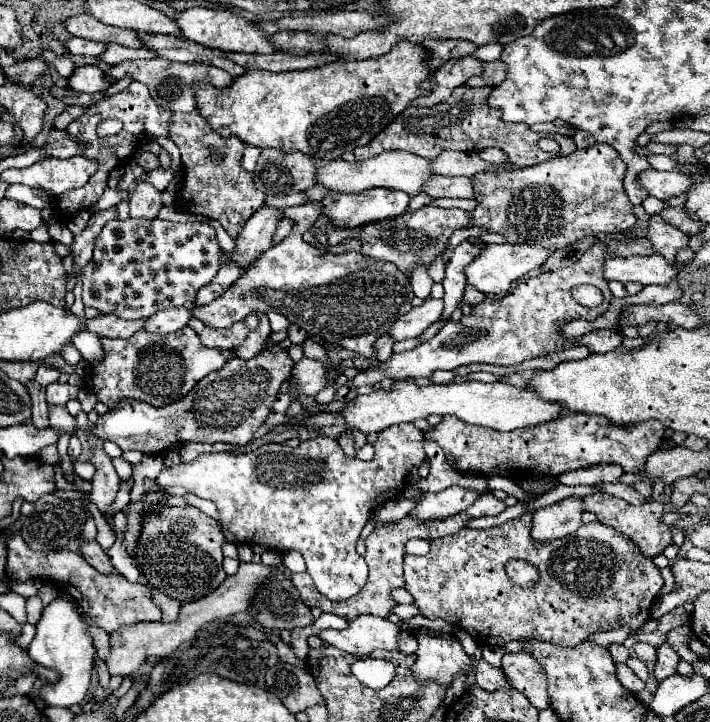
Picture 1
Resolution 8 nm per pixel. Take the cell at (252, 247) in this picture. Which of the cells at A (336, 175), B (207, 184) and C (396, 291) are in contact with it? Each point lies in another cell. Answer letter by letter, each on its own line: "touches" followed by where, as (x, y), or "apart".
A: apart
B: touches (247, 220)
C: touches (256, 258)

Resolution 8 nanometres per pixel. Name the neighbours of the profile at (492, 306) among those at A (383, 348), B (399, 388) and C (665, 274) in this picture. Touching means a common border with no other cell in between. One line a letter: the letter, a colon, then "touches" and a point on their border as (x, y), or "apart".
A: touches (386, 360)
B: touches (403, 379)
C: touches (603, 268)

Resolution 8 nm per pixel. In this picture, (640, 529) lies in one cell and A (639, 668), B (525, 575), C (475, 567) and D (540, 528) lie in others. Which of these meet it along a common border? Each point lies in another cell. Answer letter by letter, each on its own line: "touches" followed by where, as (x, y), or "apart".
A: apart
B: apart
C: touches (625, 536)
D: touches (582, 504)

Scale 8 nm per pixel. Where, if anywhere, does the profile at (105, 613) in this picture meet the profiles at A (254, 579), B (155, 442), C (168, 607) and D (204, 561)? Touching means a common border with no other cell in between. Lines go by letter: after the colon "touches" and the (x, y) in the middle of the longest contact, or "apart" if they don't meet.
A: touches (133, 623)
B: apart
C: touches (156, 604)
D: touches (147, 583)

